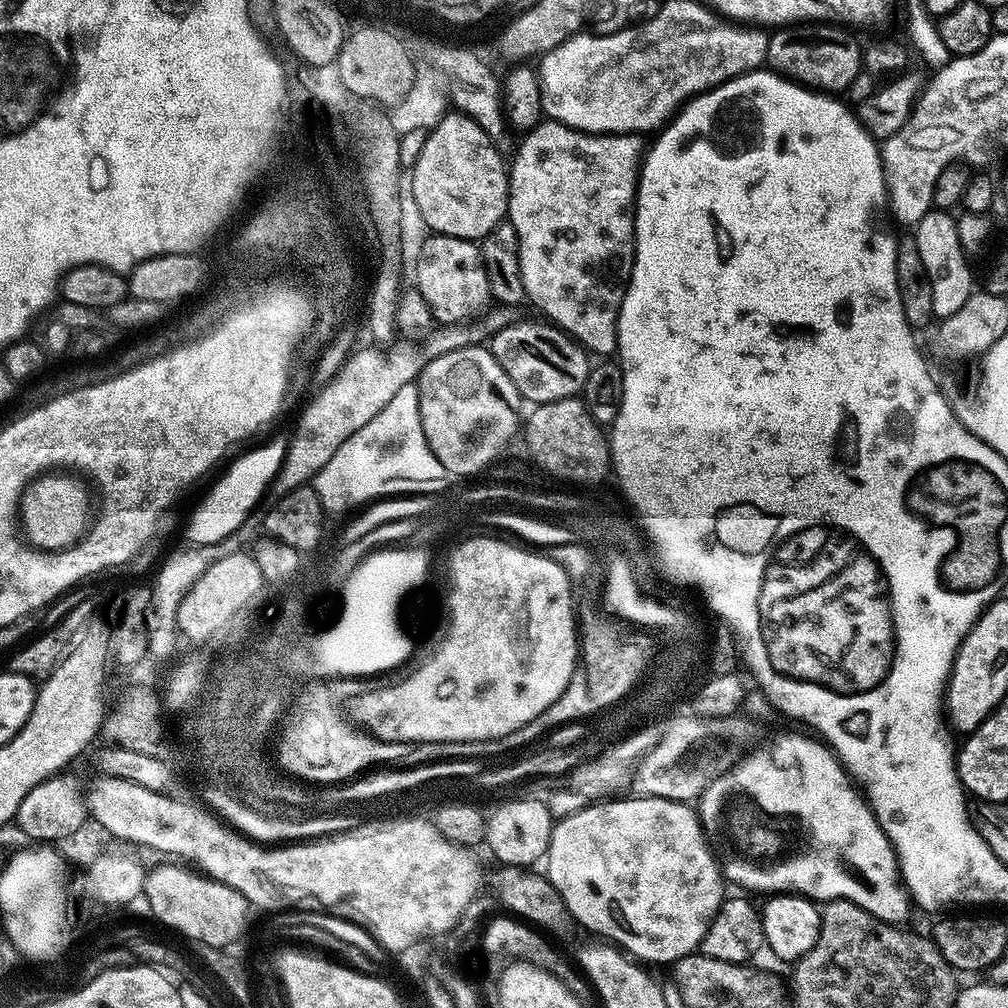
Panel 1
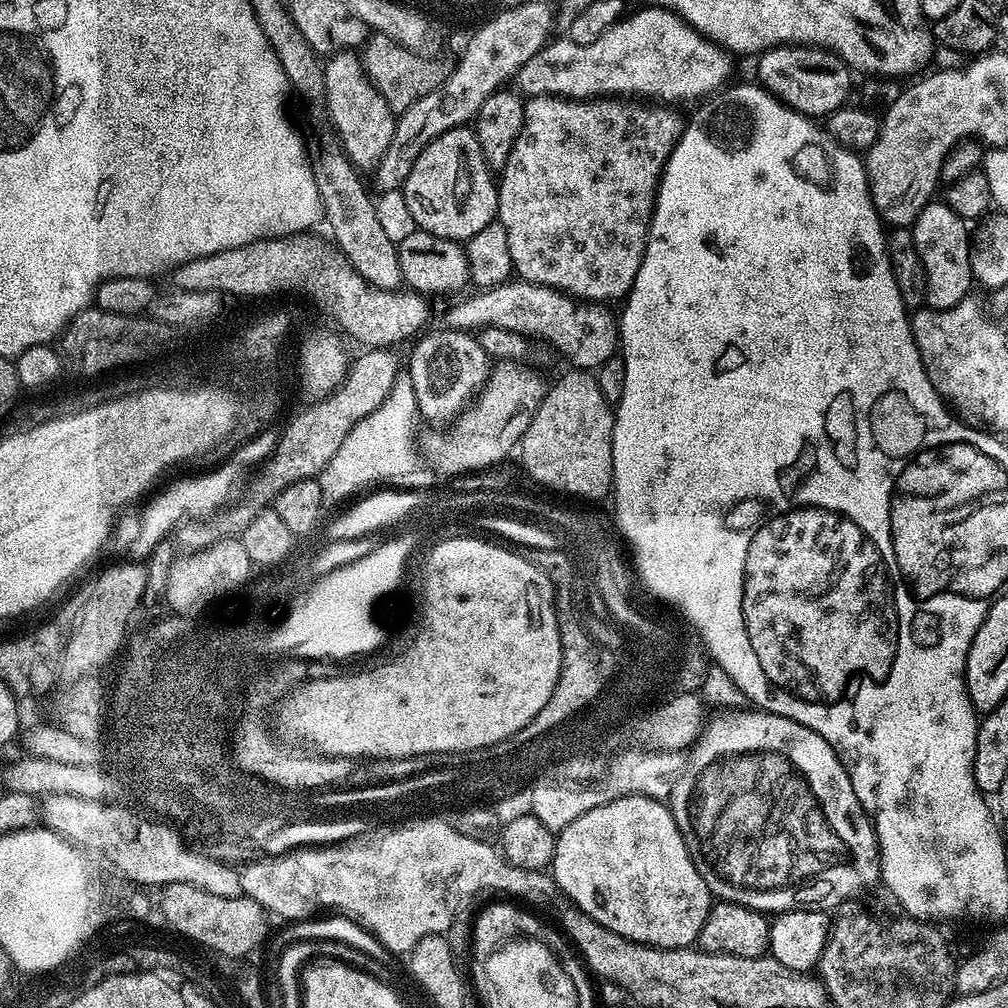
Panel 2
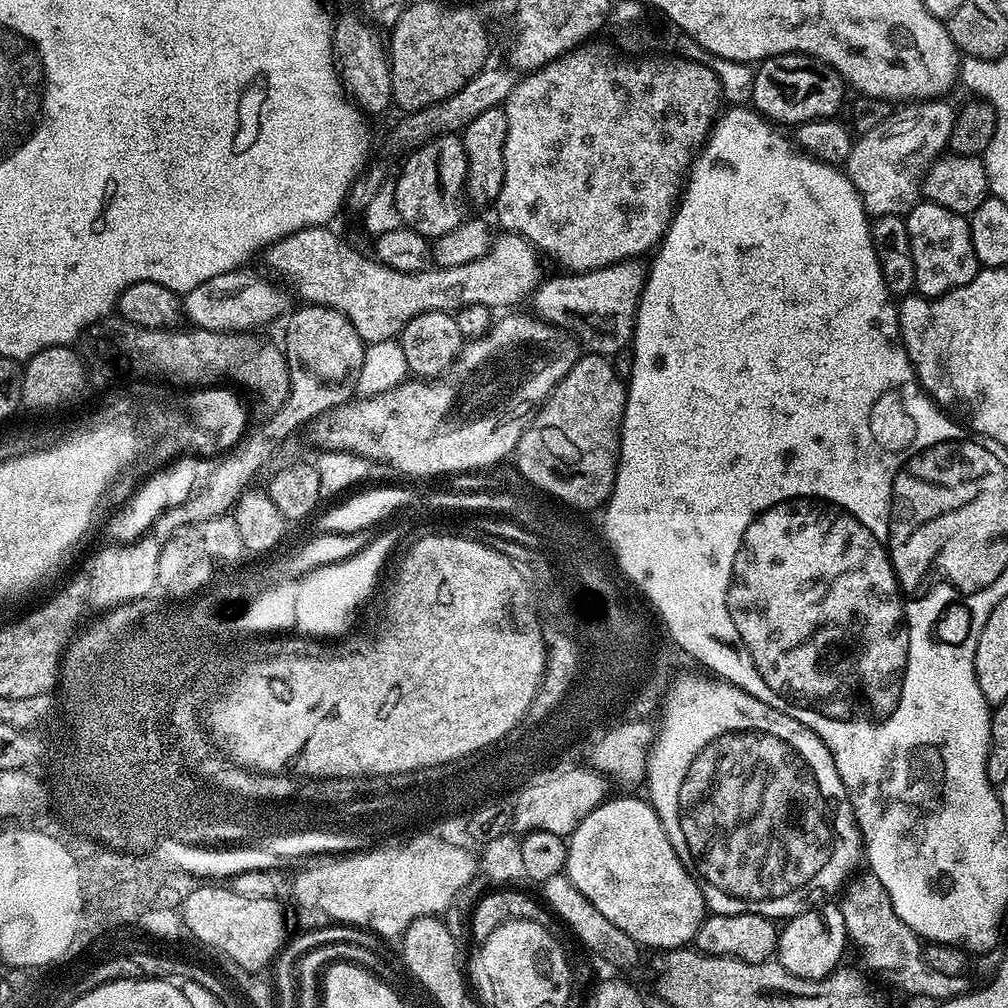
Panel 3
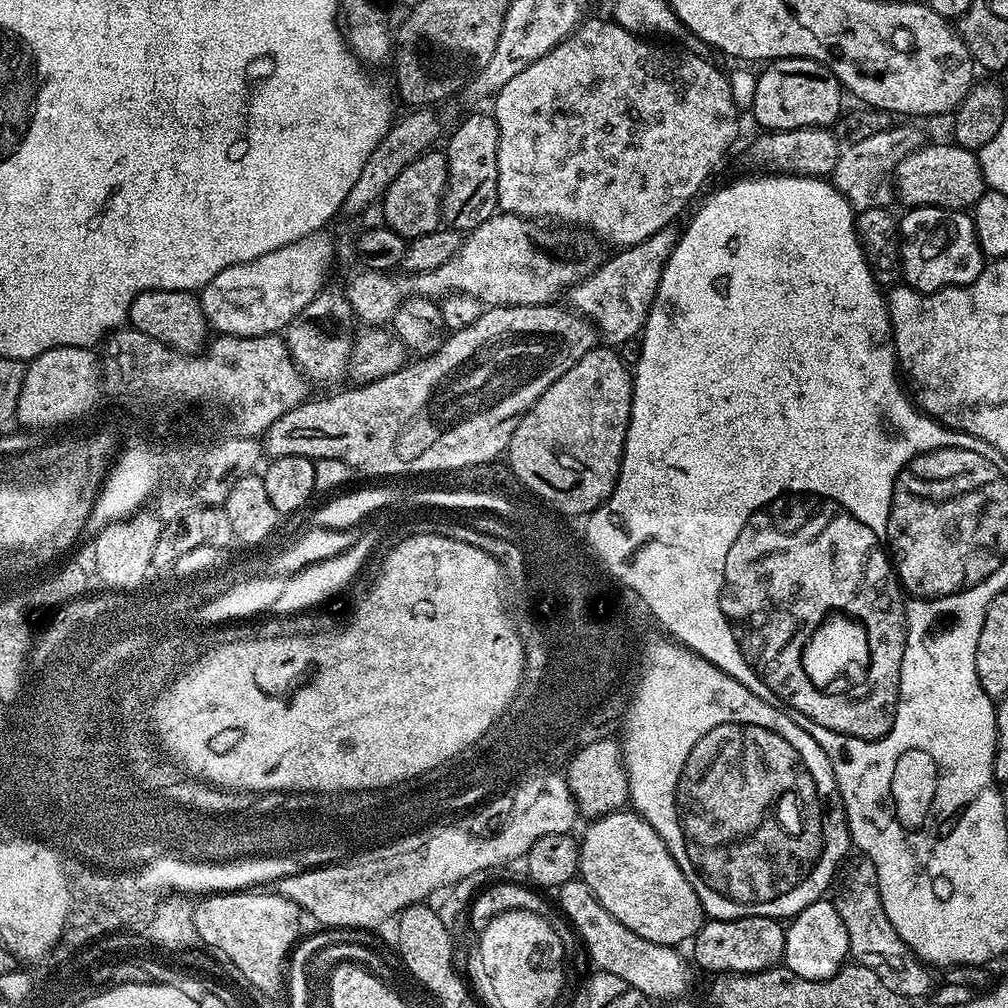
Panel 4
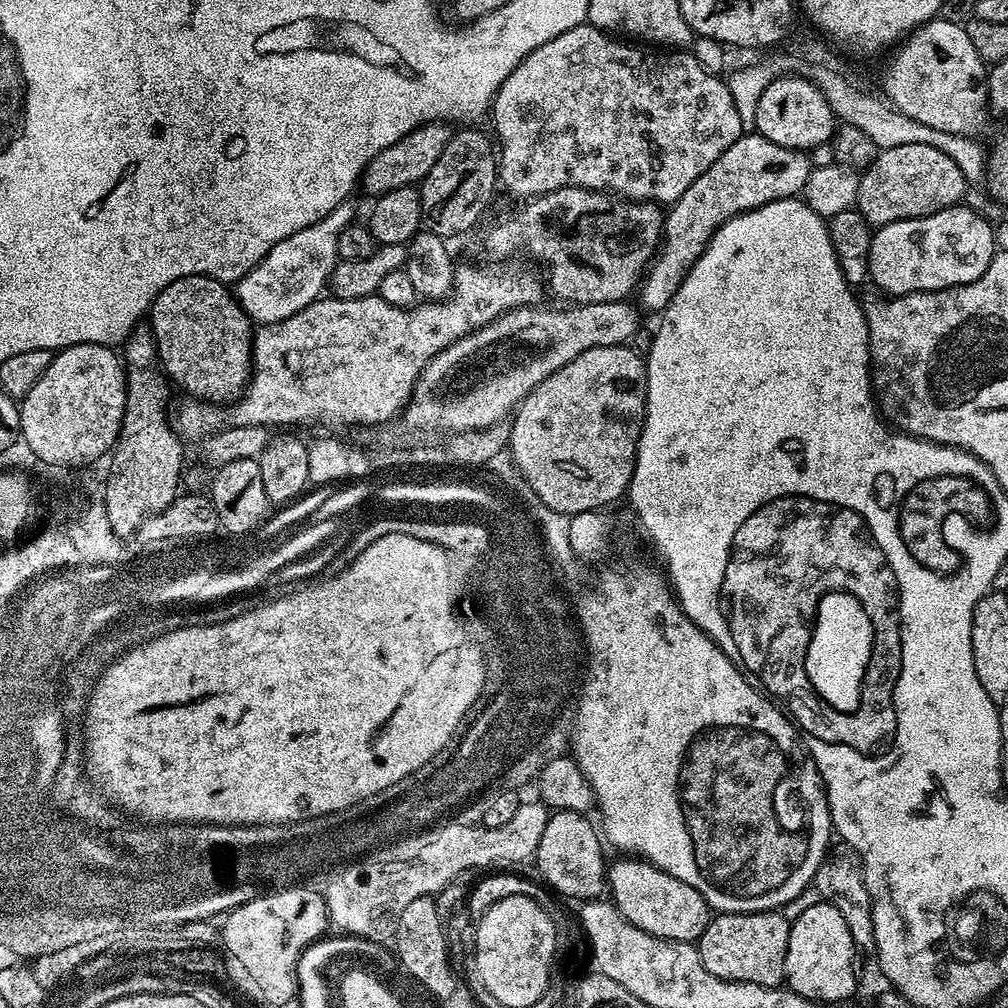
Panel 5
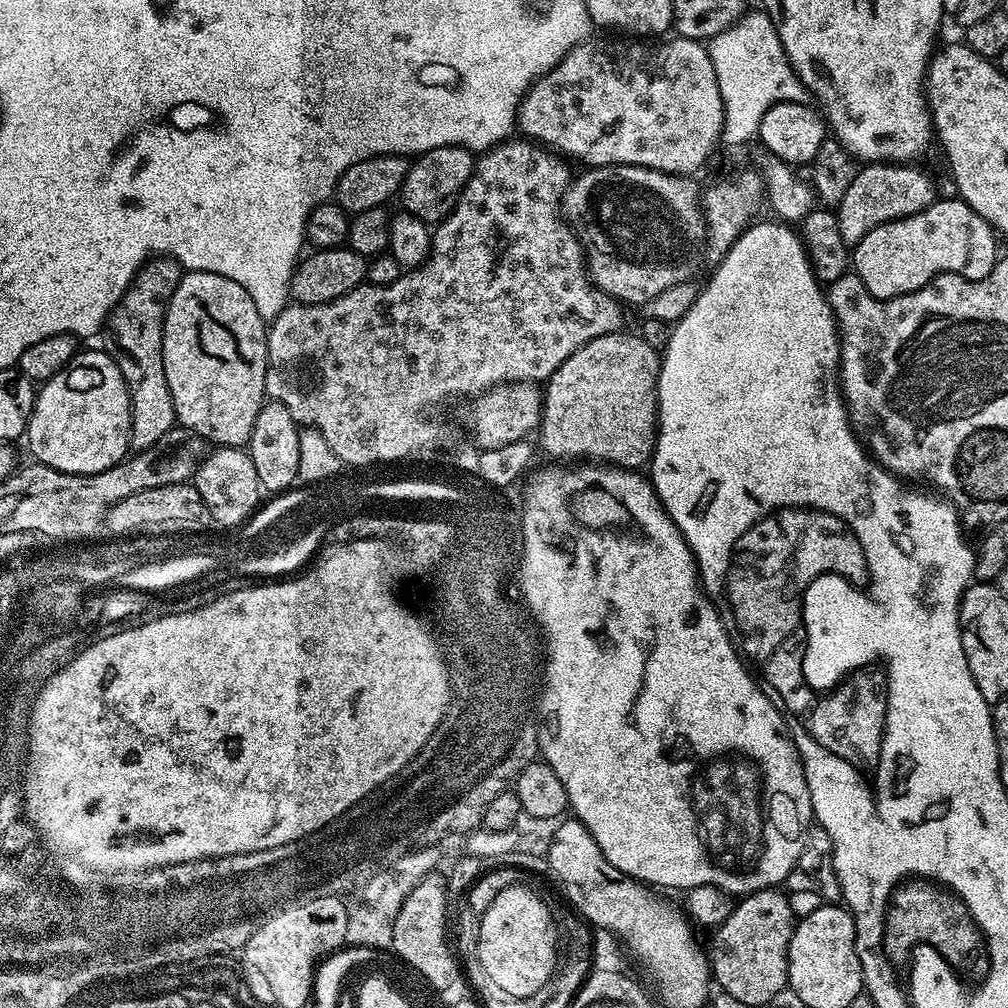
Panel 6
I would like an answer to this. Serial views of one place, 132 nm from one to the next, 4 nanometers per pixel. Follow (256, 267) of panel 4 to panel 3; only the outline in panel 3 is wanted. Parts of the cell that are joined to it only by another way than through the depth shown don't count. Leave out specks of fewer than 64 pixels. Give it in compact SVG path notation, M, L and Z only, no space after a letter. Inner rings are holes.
M244 270L227 272L185 293L182 310L187 314L190 324L211 332L242 334L255 331L256 326L272 321L280 312L275 294L267 292L264 285L257 284L255 278L246 273Z

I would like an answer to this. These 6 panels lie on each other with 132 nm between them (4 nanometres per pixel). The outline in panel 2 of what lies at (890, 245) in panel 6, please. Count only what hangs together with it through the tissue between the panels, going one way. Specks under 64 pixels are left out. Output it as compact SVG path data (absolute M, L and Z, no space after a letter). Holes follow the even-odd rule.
M929 202L911 225L914 246L926 270L926 301L930 308L952 308L962 302L974 288L971 274L970 228L946 202Z

